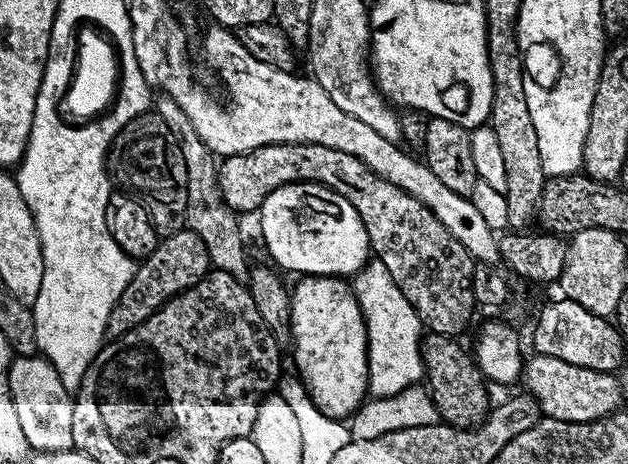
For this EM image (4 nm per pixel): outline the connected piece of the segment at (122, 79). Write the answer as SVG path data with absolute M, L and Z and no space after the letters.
M84 19L83 25L71 29L71 59L67 66L67 85L63 95L77 95L71 101L71 117L65 119L65 125L95 125L103 123L113 114L114 106L118 105L127 84L127 66L125 65L125 48L109 37L97 37L93 23Z

